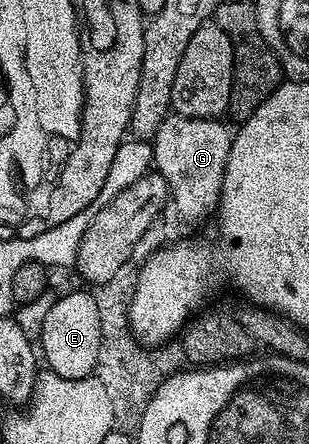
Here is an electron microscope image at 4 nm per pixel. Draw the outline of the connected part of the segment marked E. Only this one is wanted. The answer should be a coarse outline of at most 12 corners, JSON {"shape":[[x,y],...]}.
{"shape":[[91,292],[57,296],[38,349],[49,370],[95,374],[102,339]]}

